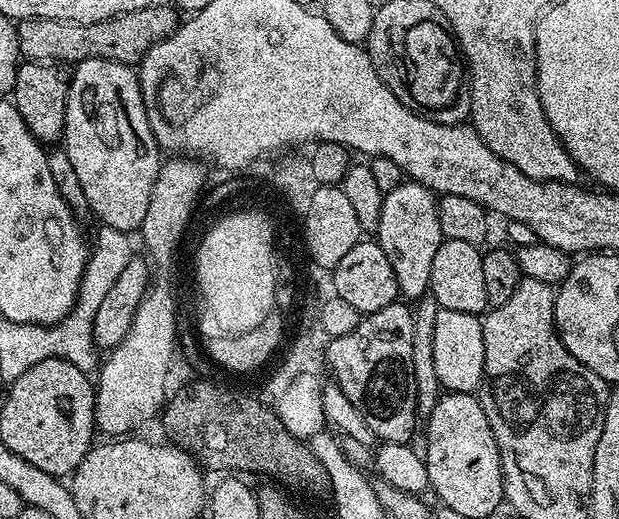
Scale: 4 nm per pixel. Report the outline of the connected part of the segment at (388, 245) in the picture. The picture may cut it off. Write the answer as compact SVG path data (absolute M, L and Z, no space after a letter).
M404 180L397 188L384 193L377 241L385 256L389 256L389 264L393 264L397 288L404 299L418 300L430 291L433 256L437 256L443 240L439 204L432 191L420 182Z

